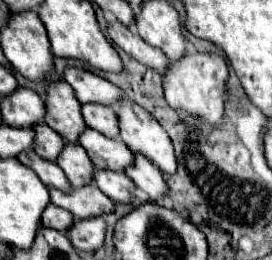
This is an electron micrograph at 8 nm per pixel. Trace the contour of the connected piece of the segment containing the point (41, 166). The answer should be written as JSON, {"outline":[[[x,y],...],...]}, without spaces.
{"outline":[[[22,153],[22,157],[20,157],[18,161],[22,161],[26,167],[30,167],[30,169],[40,177],[40,181],[42,181],[44,185],[54,187],[54,189],[58,189],[58,191],[62,191],[62,193],[72,191],[70,181],[66,179],[64,171],[62,171],[56,163],[50,163],[50,161],[46,161],[46,159],[38,157],[36,153]]]}

